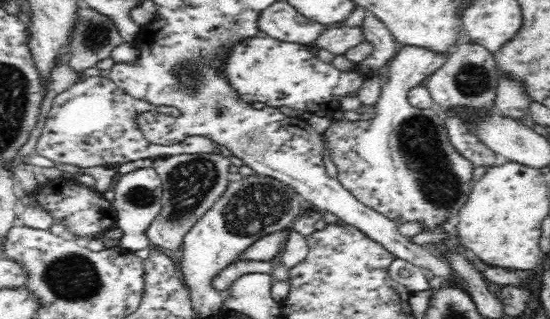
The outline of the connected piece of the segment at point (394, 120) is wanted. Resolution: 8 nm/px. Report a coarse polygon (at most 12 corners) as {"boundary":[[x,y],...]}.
{"boundary":[[403,45],[367,120],[320,134],[338,181],[421,232],[457,221],[474,164],[408,90],[448,59]]}

